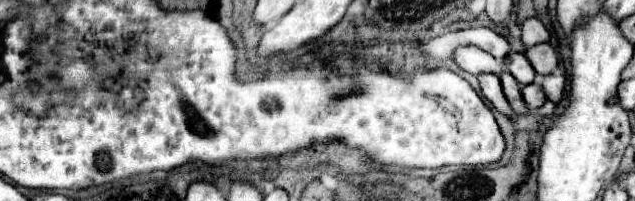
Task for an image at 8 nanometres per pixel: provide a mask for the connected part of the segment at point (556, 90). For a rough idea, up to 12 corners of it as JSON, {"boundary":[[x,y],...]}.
{"boundary":[[562,72],[540,78],[540,84],[554,104],[560,104],[566,90]]}

